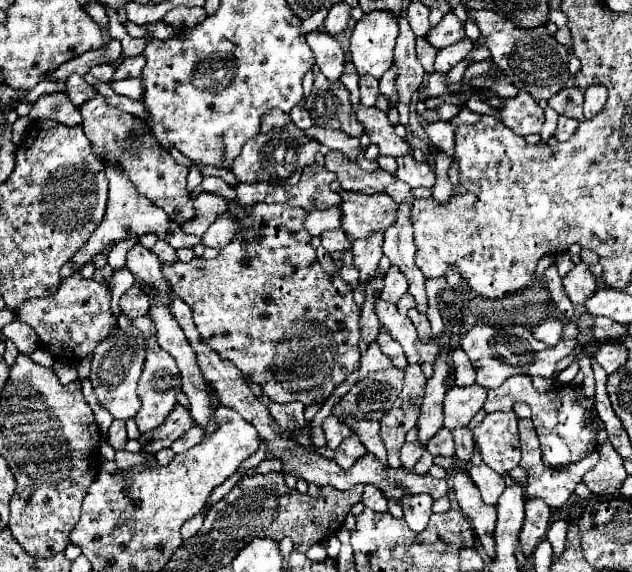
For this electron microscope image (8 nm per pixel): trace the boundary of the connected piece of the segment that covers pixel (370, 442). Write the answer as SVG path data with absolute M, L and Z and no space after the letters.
M345 416L345 422L349 424L349 428L361 436L361 442L367 446L369 454L373 454L383 466L387 466L387 460L385 460L385 446L383 446L383 440L379 436L381 428L379 428L379 422L369 422L369 420L353 420L351 416Z

